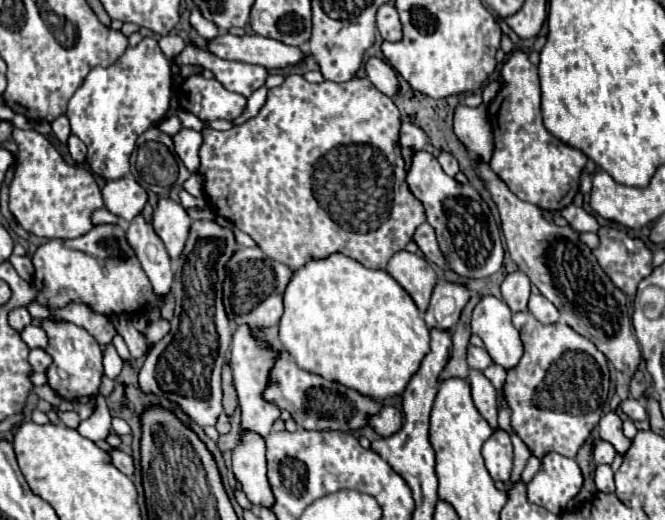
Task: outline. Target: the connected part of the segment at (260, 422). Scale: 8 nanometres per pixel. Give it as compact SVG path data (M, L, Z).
M248 326L236 328L236 334L232 340L230 368L232 368L232 372L236 372L234 388L238 392L238 402L240 402L240 412L242 412L242 422L240 422L242 432L256 432L260 436L268 436L274 420L280 416L280 410L276 406L272 406L260 398L264 386L268 384L268 370L272 366L272 358L274 358L274 354L270 350L266 350L266 344L260 344L252 336Z

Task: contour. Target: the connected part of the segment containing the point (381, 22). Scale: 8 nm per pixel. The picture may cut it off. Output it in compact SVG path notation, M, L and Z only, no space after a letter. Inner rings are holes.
M382 4L376 12L376 28L384 40L400 40L400 20L392 4Z

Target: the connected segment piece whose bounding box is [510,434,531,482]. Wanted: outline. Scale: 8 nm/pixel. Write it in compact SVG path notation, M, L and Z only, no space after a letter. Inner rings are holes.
M515 434L511 436L514 448L514 468L512 469L511 480L517 482L523 472L531 453L526 444Z

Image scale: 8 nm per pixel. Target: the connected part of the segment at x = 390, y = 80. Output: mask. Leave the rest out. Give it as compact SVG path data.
M372 56L372 58L368 58L364 70L366 70L368 80L370 80L382 94L386 94L386 96L392 98L392 96L398 92L396 72L394 72L394 68L392 68L390 64L386 64L384 60Z

